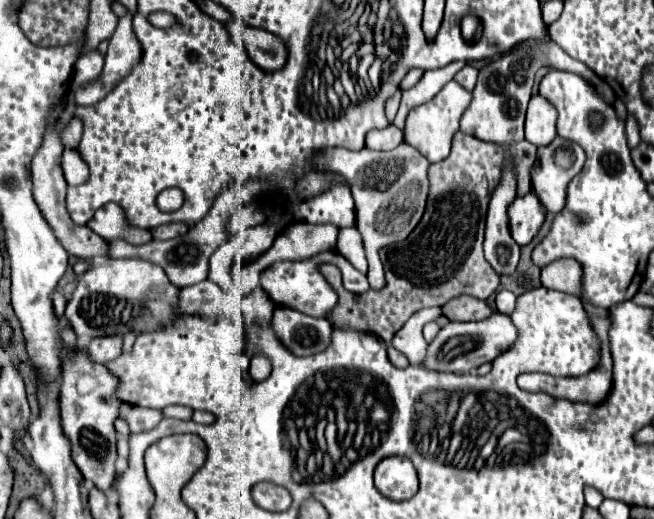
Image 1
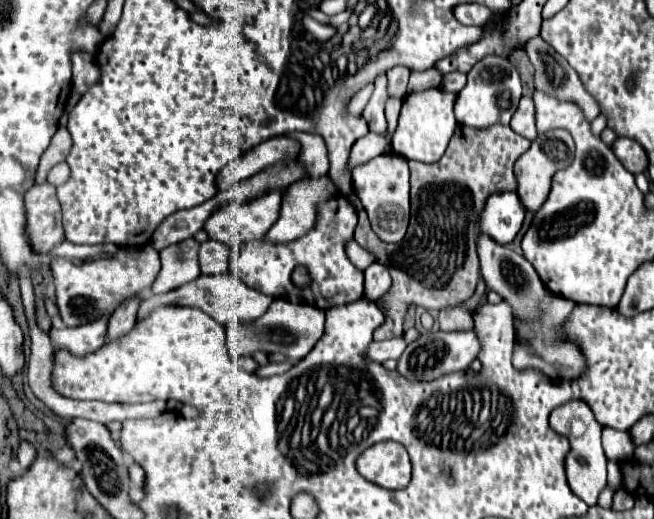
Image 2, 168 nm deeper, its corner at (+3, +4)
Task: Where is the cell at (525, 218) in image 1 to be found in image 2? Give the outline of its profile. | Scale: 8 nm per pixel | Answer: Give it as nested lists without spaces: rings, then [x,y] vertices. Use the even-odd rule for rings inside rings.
[[[499,192],[489,196],[481,214],[481,230],[501,244],[509,244],[521,230],[525,206],[515,192]]]

